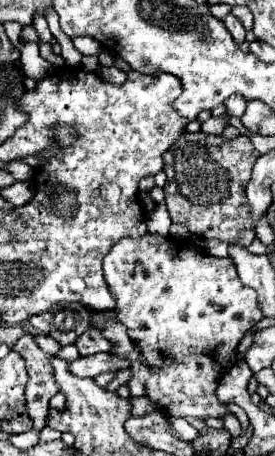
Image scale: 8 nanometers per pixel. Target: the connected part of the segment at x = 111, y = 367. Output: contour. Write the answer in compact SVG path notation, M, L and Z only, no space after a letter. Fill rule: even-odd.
M92 354L70 362L70 372L82 378L94 378L102 372L116 374L124 368L130 368L130 360L126 356L116 356L116 354Z

